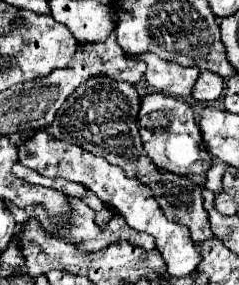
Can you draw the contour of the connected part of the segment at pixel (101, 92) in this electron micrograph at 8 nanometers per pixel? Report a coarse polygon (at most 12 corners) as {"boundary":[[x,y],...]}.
{"boundary":[[89,77],[47,131],[151,189],[199,245],[203,191],[147,159],[131,83]]}

